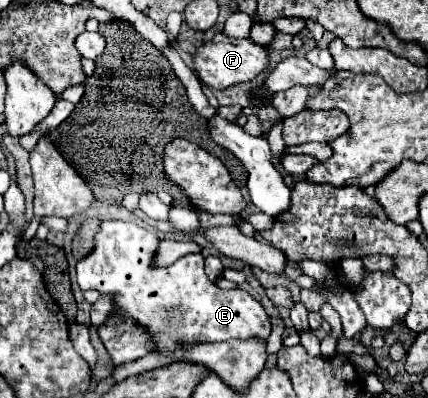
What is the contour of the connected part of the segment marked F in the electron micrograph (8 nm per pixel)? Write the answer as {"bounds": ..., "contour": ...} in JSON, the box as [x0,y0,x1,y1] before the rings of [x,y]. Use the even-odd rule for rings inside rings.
{"bounds":[195,33,269,89],"contour":[[[217,33],[211,41],[203,43],[195,53],[195,69],[197,77],[213,89],[227,89],[237,83],[247,83],[255,79],[269,67],[267,47],[253,43],[251,39],[229,39],[223,33]]]}

